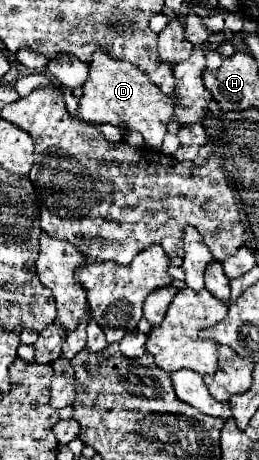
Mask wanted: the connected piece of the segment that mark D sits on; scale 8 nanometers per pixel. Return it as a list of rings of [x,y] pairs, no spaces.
[[[95,51],[89,63],[89,79],[83,85],[83,97],[79,99],[77,117],[91,125],[109,123],[125,131],[139,131],[145,137],[149,149],[159,151],[163,135],[167,131],[167,121],[173,115],[173,99],[169,99],[141,69],[129,61],[111,59],[103,51]]]

